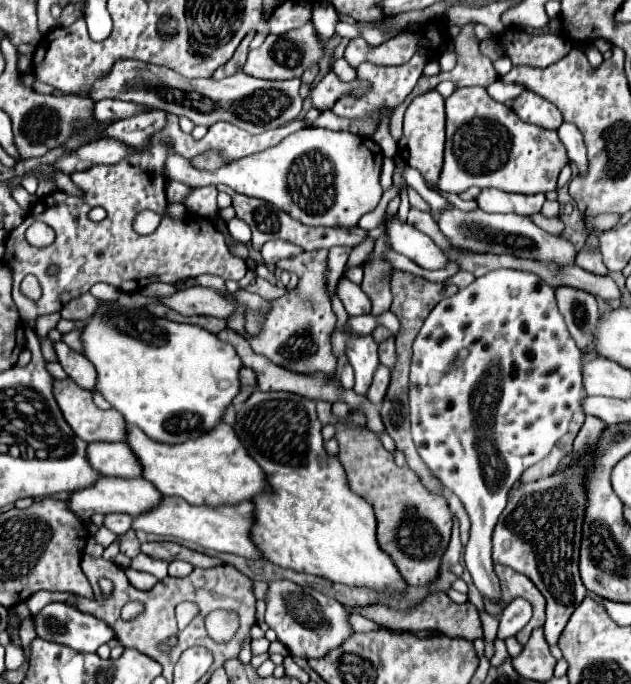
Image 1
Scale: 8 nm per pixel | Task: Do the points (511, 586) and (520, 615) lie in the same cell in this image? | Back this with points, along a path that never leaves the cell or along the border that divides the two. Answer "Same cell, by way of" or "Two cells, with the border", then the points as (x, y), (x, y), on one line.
Two cells, with the border (497, 616), (516, 597), (523, 597), (528, 601), (533, 607), (532, 618), (519, 633), (516, 633), (516, 636)

